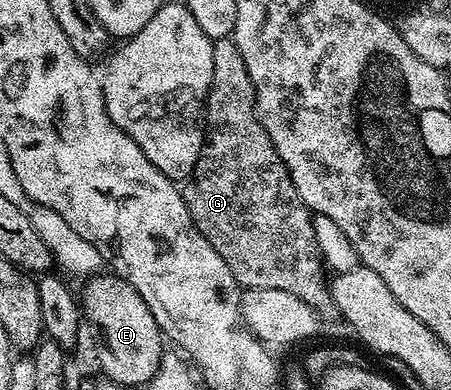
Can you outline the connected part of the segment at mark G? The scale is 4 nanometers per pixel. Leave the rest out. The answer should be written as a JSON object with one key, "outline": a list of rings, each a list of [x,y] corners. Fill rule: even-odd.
{"outline":[[[218,37],[213,40],[214,75],[206,98],[206,128],[204,146],[198,155],[198,163],[192,176],[183,182],[182,192],[188,214],[198,231],[226,259],[226,267],[234,275],[237,286],[245,290],[252,288],[274,288],[288,291],[302,299],[324,315],[333,308],[329,274],[324,274],[324,261],[320,258],[320,245],[316,242],[316,229],[312,226],[314,214],[302,203],[292,182],[292,175],[282,163],[270,135],[262,127],[256,114],[256,88],[242,63],[232,37]]]}

